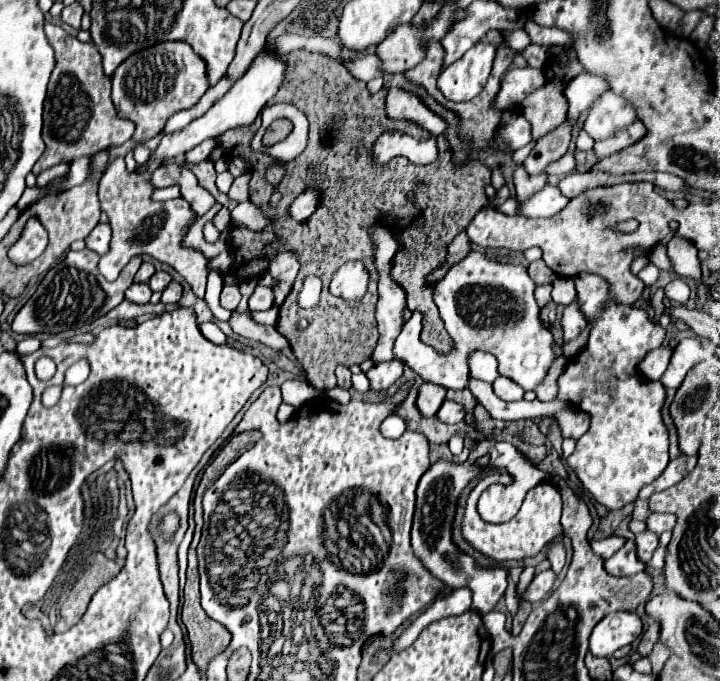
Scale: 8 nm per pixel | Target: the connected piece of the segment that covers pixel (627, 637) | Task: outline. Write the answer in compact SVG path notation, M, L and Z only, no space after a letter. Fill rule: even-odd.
M610 613L590 635L590 653L610 657L616 649L630 645L642 633L642 623L636 613Z

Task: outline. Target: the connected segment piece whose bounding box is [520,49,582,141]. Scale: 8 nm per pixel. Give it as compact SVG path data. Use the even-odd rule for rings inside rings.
M568 49L570 63L566 67L558 67L556 63L548 63L544 67L546 71L546 87L540 87L534 91L534 95L528 95L520 103L520 111L526 117L526 121L532 125L532 139L540 139L558 125L564 123L568 101L564 97L564 87L568 81L572 81L576 75L582 73L582 65L574 59L574 51Z

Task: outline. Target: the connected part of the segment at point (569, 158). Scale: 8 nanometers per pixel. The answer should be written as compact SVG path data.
M566 153L566 155L560 157L558 161L554 161L554 163L546 169L546 173L548 173L548 175L568 175L568 173L572 173L572 171L576 171L576 169L578 169L578 161L574 159L574 155Z

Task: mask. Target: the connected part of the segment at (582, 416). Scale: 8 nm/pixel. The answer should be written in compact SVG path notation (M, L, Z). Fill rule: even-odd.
M566 409L566 411L562 411L562 415L558 415L558 425L560 425L564 437L580 439L590 427L590 415L584 411L578 411L578 409L576 411Z

